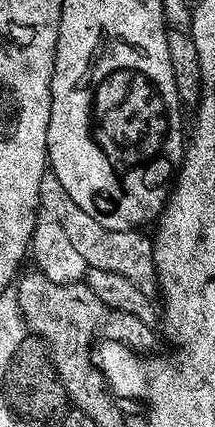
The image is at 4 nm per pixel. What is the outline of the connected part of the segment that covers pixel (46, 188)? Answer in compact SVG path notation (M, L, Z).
M49 169L40 181L38 206L44 212L45 218L56 221L56 225L64 229L72 249L78 250L80 257L84 257L87 268L104 269L108 273L126 277L128 281L132 281L132 285L147 293L155 290L158 274L154 268L154 245L149 234L138 229L132 231L104 229L100 221L88 217L88 213L84 213L84 209L80 209L80 205L76 205L76 201L72 201L68 193L64 193L60 177L56 177L56 173Z

